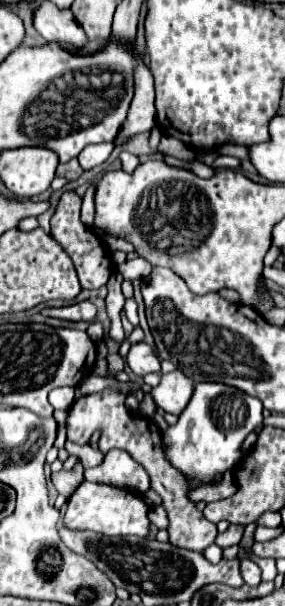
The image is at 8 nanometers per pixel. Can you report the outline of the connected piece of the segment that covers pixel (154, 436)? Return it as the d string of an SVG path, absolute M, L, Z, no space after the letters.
M104 391L104 393L90 393L76 399L68 411L66 431L68 431L68 441L74 441L80 445L87 444L93 433L100 431L98 449L102 453L108 453L114 447L124 449L146 469L150 477L150 489L162 497L162 507L168 513L168 521L170 521L168 535L172 545L182 549L192 549L192 551L204 551L208 545L215 542L218 535L216 524L208 521L188 497L190 489L196 489L198 485L204 485L204 483L196 483L196 479L184 479L184 475L180 475L180 471L176 471L172 463L164 459L162 431L156 427L154 421L130 411L124 405L122 397L112 397Z

